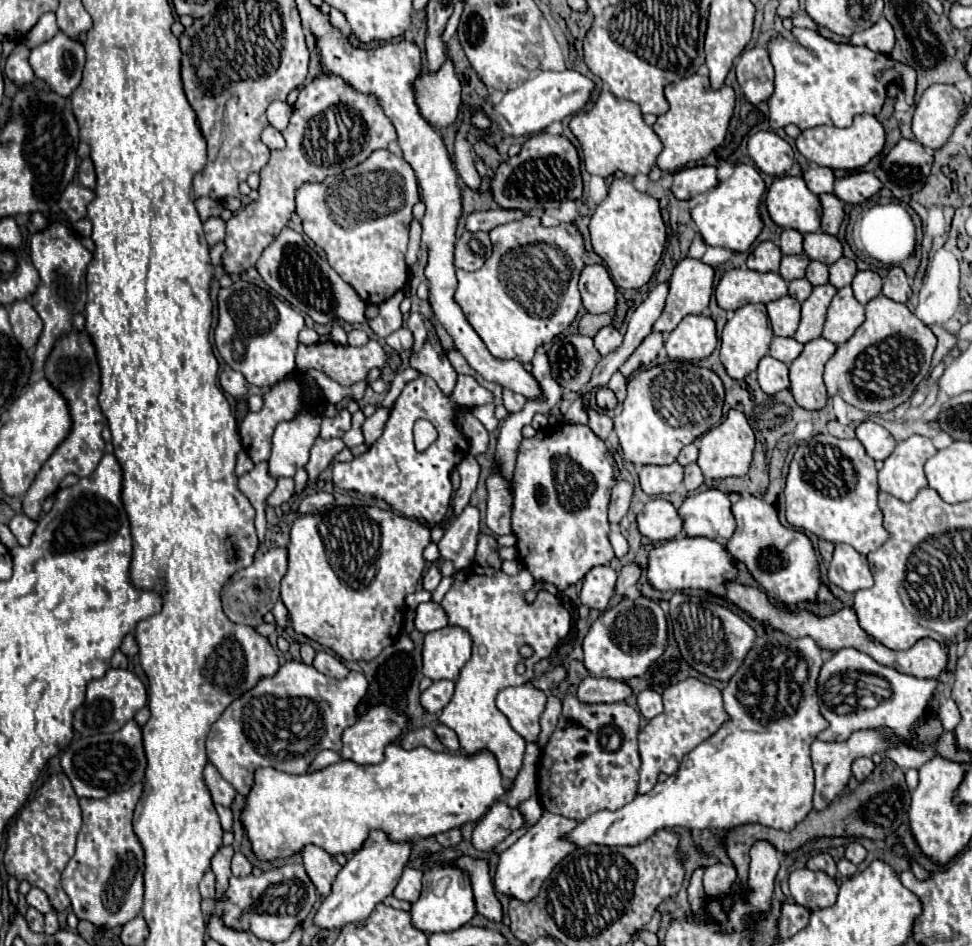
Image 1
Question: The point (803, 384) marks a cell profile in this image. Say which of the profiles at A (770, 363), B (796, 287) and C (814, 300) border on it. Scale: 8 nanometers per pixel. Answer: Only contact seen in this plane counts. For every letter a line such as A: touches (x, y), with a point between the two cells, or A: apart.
A: touches (789, 377)
B: apart
C: touches (813, 339)

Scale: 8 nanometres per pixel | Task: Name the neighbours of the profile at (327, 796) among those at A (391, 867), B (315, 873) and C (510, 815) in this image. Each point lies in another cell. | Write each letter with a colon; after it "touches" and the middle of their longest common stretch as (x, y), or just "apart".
A: touches (381, 830)
B: touches (317, 846)
C: touches (489, 807)

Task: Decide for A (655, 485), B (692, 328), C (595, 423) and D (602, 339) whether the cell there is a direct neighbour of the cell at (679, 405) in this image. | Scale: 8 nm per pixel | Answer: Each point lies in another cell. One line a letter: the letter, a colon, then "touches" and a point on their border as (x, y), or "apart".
A: touches (656, 464)
B: touches (683, 360)
C: touches (613, 425)
D: apart

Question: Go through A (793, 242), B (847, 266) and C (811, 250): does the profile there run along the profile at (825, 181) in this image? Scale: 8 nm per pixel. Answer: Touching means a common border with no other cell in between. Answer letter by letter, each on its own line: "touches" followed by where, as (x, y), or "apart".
A: apart
B: apart
C: apart

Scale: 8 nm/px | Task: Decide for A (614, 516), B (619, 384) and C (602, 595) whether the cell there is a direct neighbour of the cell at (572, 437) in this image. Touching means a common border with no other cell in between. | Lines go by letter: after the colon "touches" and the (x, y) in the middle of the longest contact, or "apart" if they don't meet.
A: touches (608, 503)
B: apart
C: touches (590, 570)

